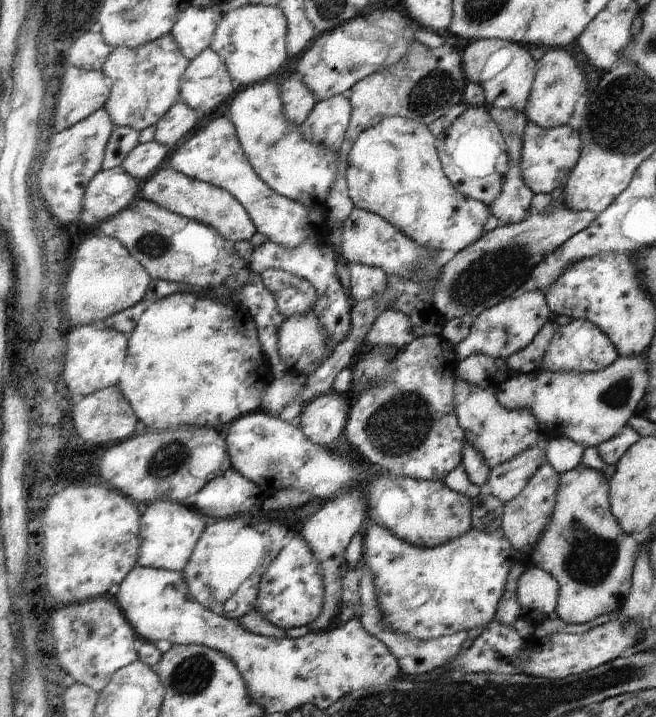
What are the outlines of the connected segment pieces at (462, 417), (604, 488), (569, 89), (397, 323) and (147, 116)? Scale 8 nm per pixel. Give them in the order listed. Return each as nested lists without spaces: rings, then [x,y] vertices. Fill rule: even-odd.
[[[458,376],[454,378],[454,406],[458,424],[464,430],[464,439],[470,440],[490,469],[512,460],[526,448],[545,447],[558,436],[552,425],[538,422],[528,410],[508,410],[490,390],[483,390],[482,386],[478,388],[478,384],[472,386]]]
[[[579,465],[559,476],[550,522],[540,532],[534,548],[525,557],[527,564],[544,570],[558,582],[557,616],[567,624],[584,624],[598,616],[619,610],[628,598],[639,537],[627,534],[614,518],[610,510],[609,480],[604,478],[604,474]]]
[[[550,49],[546,51],[544,56],[536,62],[536,76],[532,82],[530,98],[526,102],[526,112],[524,113],[527,121],[544,130],[569,125],[577,112],[579,103],[588,93],[584,76],[582,68],[566,50]]]
[[[396,310],[382,312],[366,336],[364,347],[394,346],[397,350],[415,340],[410,320]]]
[[[172,32],[135,49],[114,48],[101,68],[111,85],[111,95],[104,108],[110,120],[115,126],[137,131],[154,126],[174,103],[179,102],[180,83],[188,63]]]

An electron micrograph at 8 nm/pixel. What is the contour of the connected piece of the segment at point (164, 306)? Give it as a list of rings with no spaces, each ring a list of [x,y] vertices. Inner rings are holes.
[[[184,286],[184,289],[187,290],[174,293],[151,304],[142,313],[133,331],[128,335],[129,341],[125,365],[122,369],[117,387],[130,403],[131,409],[135,412],[138,420],[142,420],[146,428],[150,430],[154,430],[154,428],[156,430],[164,430],[164,428],[171,429],[182,425],[219,429],[227,422],[232,422],[242,415],[259,410],[262,396],[261,392],[267,384],[270,384],[274,380],[274,376],[276,376],[272,374],[269,362],[263,356],[254,319],[246,309],[236,306],[234,302],[214,302],[210,298],[206,298],[206,296],[200,296],[200,294],[194,293],[193,289],[189,289],[188,286]]]

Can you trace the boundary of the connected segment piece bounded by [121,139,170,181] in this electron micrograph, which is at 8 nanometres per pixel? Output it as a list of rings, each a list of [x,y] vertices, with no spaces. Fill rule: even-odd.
[[[154,139],[135,146],[122,161],[122,168],[141,181],[154,174],[166,160],[170,148],[158,144]]]

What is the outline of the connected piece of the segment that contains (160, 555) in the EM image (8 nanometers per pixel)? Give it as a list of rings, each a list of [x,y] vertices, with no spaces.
[[[151,502],[140,517],[137,565],[183,572],[202,531],[206,528],[204,524],[205,517],[199,510],[184,506],[181,502]]]

